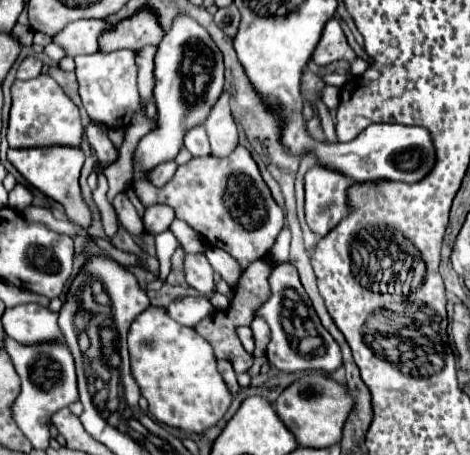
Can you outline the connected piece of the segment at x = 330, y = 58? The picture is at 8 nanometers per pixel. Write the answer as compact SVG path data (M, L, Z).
M333 18L323 28L321 40L319 40L319 44L315 46L315 52L313 52L313 62L323 66L323 64L337 62L337 60L347 60L351 64L353 76L361 76L369 68L369 64L365 60L357 58L353 48L349 48L339 22Z

